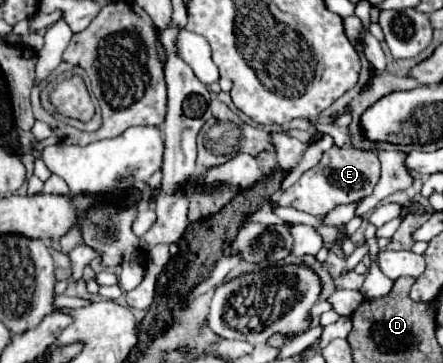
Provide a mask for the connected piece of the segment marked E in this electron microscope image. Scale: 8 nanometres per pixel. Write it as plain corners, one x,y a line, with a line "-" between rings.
333,144
329,150
323,152
319,164
303,172
303,176
293,186
289,186
285,192
279,194
279,198
275,198
275,204
291,206
313,216
325,216
337,204
349,204
367,198
379,182
379,172
379,160
373,152
359,148
341,148

